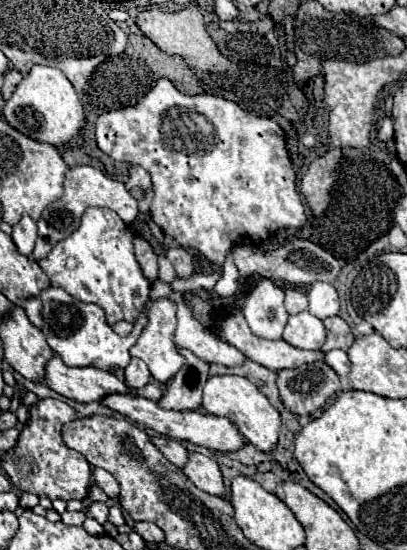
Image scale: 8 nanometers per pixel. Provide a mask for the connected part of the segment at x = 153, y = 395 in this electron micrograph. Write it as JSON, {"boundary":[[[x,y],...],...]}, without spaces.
{"boundary":[[[147,384],[144,388],[142,389],[135,389],[135,388],[130,388],[136,396],[139,397],[145,397],[149,398],[152,400],[159,400],[159,398],[162,397],[161,390],[157,387],[155,387],[155,384]]]}

